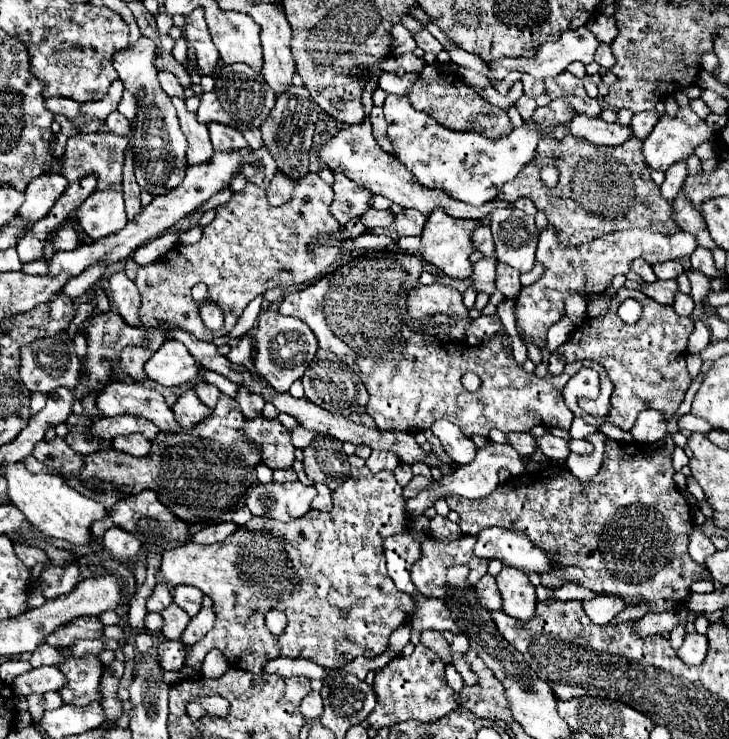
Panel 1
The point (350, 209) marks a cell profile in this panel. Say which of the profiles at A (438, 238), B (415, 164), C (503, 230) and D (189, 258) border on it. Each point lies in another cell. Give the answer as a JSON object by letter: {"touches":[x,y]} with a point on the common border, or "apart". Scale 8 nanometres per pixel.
{"A":"apart","B":"apart","C":"apart","D":{"touches":[329,208]}}

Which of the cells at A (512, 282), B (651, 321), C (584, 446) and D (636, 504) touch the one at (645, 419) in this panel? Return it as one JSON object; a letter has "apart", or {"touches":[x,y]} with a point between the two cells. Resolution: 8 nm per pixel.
{"A":"apart","B":{"touches":[649,409]},"C":"apart","D":{"touches":[652,442]}}

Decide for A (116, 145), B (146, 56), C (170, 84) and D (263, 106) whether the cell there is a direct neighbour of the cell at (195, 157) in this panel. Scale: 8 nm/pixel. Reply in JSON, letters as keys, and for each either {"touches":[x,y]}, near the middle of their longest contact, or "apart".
{"A":"apart","B":{"touches":[180,129]},"C":{"touches":[178,96]},"D":{"touches":[199,120]}}

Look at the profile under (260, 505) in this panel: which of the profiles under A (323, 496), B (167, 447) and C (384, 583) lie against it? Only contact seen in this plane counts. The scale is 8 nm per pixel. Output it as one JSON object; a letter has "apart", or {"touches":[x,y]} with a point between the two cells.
{"A":{"touches":[315,496]},"B":{"touches":[248,491]},"C":{"touches":[281,520]}}

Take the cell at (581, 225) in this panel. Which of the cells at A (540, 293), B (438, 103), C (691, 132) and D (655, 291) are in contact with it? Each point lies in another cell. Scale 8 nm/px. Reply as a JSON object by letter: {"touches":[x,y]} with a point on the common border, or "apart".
{"A":{"touches":[609,232]},"B":"apart","C":{"touches":[643,156]},"D":"apart"}

